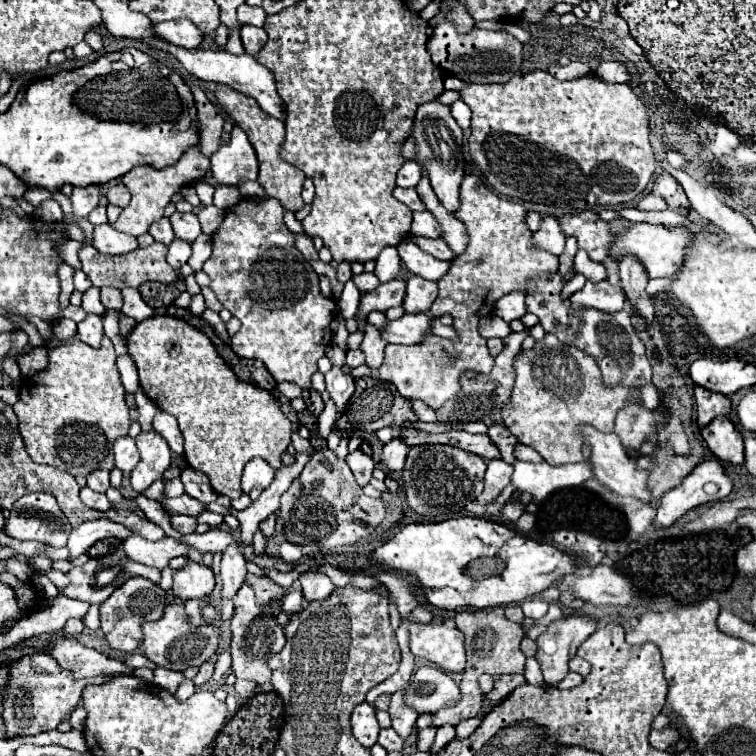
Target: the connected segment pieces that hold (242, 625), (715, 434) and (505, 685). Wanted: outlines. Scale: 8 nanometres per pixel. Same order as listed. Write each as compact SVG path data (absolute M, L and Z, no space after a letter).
M242 584L240 592L234 596L234 616L230 620L232 630L232 672L236 678L254 680L256 684L266 684L272 678L272 670L268 666L268 658L278 654L284 648L284 628L276 622L274 616L266 614L262 606L258 606L254 590L248 584Z
M720 416L712 420L708 426L700 430L706 446L710 452L728 464L742 464L744 462L744 444L740 432L734 428L734 424L726 418Z
M496 676L496 688L492 692L485 694L486 702L496 702L496 700L504 700L514 688L522 686L526 680L524 676Z

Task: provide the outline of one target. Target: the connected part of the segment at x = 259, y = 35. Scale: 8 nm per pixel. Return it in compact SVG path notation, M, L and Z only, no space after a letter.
M244 24L240 30L240 36L242 36L244 50L252 56L256 56L262 50L262 46L266 44L266 32L264 32L264 28L258 28L258 26Z

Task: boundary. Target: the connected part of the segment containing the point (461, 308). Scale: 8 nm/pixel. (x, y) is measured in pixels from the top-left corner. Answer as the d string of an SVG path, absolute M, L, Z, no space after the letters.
M466 176L462 180L460 206L454 212L454 216L460 222L464 222L470 240L468 240L466 252L462 256L454 258L452 264L450 264L448 274L444 274L438 280L438 298L434 300L434 304L430 308L432 314L450 314L454 318L454 328L458 332L458 338L448 340L448 338L429 334L420 344L411 346L388 344L384 362L382 362L380 370L378 370L378 378L384 380L384 382L394 384L400 396L404 396L406 400L418 398L424 404L428 404L432 410L440 410L444 406L444 402L448 402L450 398L456 398L460 394L460 390L462 390L460 388L460 376L462 374L466 374L466 372L488 374L492 370L494 358L490 356L490 352L486 348L486 338L482 338L480 332L478 332L480 320L492 314L494 304L504 294L514 292L514 290L528 292L530 280L540 278L542 274L556 274L558 272L558 258L554 254L534 246L534 242L532 242L534 232L530 232L528 226L526 226L526 214L528 212L520 202L502 200L498 194L494 194L490 188L486 188L478 176Z

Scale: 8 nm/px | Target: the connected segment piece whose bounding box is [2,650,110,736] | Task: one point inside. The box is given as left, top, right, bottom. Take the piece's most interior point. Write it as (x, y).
(44, 694)

